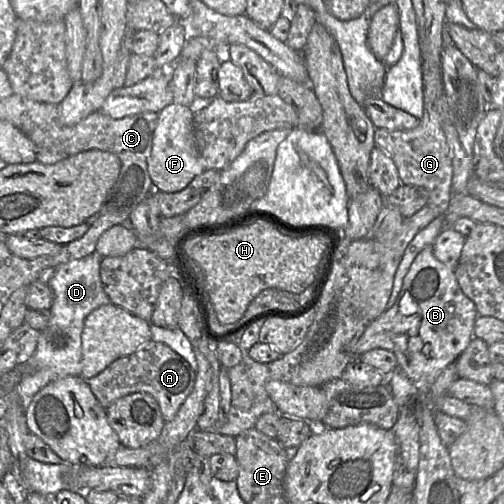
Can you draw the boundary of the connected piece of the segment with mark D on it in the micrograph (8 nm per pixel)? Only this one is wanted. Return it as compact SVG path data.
M96 251L84 258L75 259L56 268L55 275L49 280L54 299L50 307L50 319L44 330L41 331L36 351L25 366L20 383L18 384L18 396L23 408L30 406L34 396L49 383L66 376L80 376L82 370L82 343L81 334L86 317L102 305L111 303L106 294L100 277L101 257Z

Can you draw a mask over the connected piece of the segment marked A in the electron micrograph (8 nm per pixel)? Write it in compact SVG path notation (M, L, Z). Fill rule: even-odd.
M148 341L134 353L118 358L100 374L87 380L91 391L100 404L107 409L117 399L137 392L150 394L159 404L165 422L171 421L179 408L192 392L195 385L196 373L190 364L178 353L164 343Z

